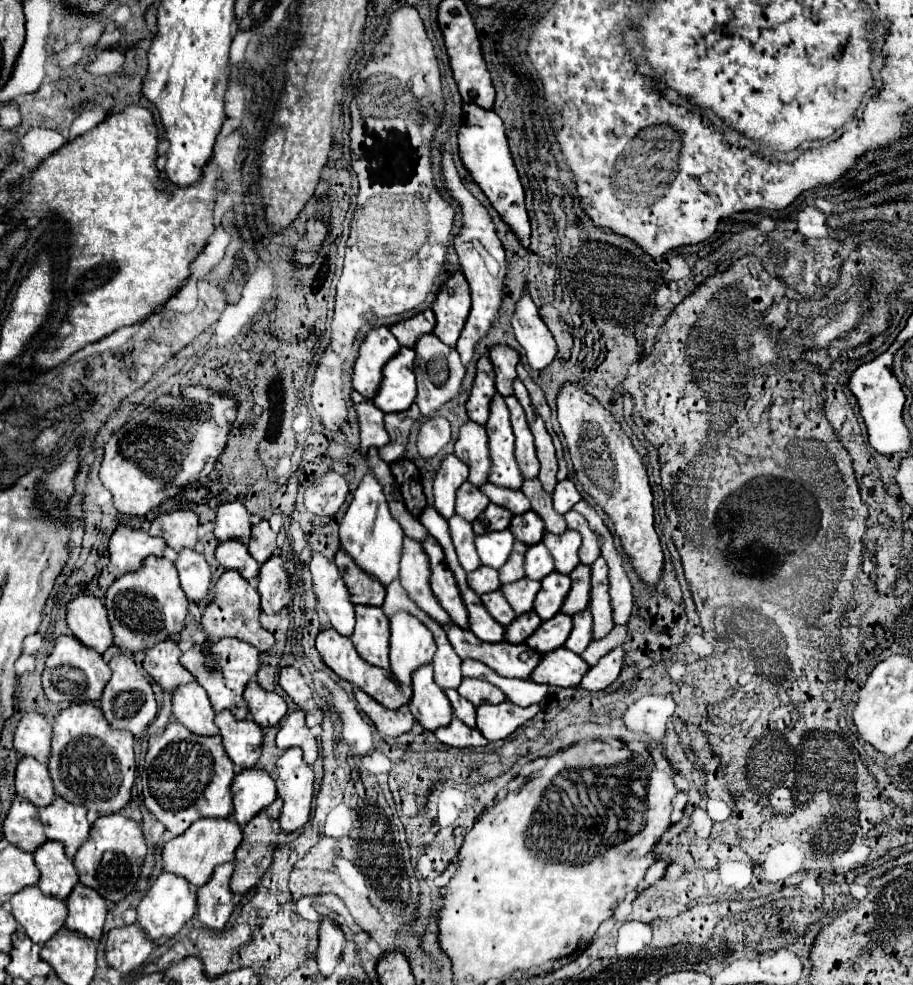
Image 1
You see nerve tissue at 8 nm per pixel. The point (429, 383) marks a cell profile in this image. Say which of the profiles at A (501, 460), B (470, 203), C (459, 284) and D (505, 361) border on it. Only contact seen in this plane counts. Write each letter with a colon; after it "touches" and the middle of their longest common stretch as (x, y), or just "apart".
A: apart
B: touches (460, 358)
C: touches (443, 341)
D: apart

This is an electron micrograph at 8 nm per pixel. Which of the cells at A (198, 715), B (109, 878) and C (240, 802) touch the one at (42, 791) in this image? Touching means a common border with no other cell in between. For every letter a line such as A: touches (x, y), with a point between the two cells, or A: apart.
A: apart
B: apart
C: apart

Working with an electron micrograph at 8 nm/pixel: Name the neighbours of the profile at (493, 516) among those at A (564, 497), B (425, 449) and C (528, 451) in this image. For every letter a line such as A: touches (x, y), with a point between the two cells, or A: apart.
A: apart
B: apart
C: apart

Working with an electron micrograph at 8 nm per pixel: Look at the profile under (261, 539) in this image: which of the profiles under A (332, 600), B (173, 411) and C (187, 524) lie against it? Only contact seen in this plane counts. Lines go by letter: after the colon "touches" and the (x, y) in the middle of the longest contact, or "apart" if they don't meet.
A: apart
B: apart
C: apart

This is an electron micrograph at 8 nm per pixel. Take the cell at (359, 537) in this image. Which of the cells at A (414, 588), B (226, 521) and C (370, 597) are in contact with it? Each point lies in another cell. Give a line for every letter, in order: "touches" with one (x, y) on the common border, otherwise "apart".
A: touches (400, 556)
B: apart
C: touches (361, 567)

